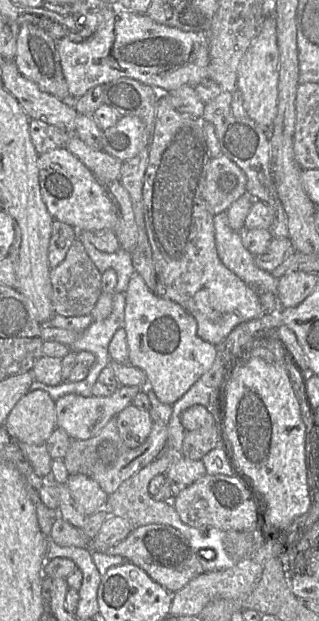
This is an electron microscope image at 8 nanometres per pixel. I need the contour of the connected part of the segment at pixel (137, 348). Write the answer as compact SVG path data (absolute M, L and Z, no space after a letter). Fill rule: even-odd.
M136 271L129 280L125 296L123 328L127 337L128 364L146 374L148 388L155 392L161 402L173 405L212 367L218 357L218 348L198 336L197 321L189 312L178 303L156 295Z

